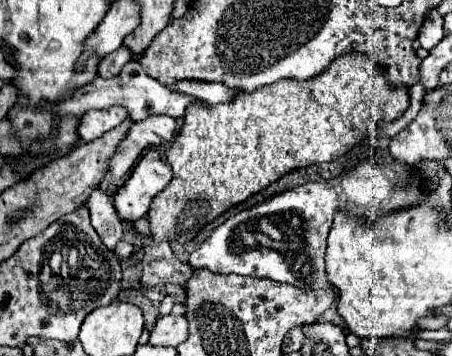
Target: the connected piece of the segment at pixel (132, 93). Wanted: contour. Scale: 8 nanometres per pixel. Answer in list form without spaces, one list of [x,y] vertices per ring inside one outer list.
[[[129,61],[121,75],[113,77],[113,79],[101,79],[97,77],[93,83],[89,83],[87,87],[79,89],[71,99],[67,101],[61,101],[57,105],[53,105],[53,113],[63,113],[63,115],[83,115],[85,111],[89,109],[107,109],[107,107],[113,107],[113,105],[121,105],[127,109],[127,113],[131,115],[133,121],[141,121],[149,115],[171,115],[171,117],[183,117],[185,115],[185,109],[189,105],[207,105],[191,95],[185,95],[185,93],[179,93],[155,79],[151,79],[149,75],[145,75],[143,67],[139,65],[139,61]]]

